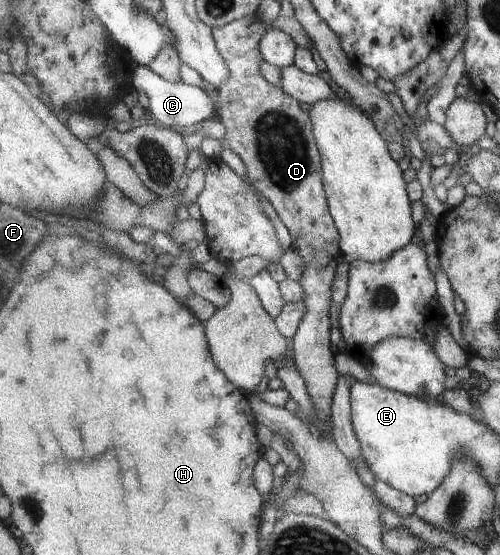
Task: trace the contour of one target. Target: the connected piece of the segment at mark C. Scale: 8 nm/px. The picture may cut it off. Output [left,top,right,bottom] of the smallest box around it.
[132,66,215,129]

